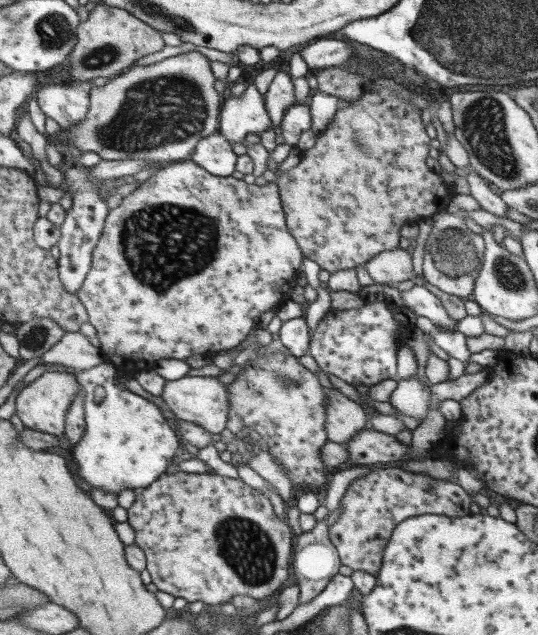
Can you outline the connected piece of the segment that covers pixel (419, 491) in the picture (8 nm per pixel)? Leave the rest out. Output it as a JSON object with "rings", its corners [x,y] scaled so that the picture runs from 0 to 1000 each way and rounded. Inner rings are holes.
{"rings":[[[721,735],[721,737],[703,737],[703,740],[691,740],[691,743],[684,743],[684,746],[673,746],[673,750],[665,750],[658,759],[647,767],[643,778],[638,781],[638,786],[632,789],[638,797],[636,808],[632,809],[628,819],[625,819],[623,825],[613,828],[613,843],[615,850],[621,858],[628,863],[630,874],[634,876],[634,887],[645,890],[654,898],[677,898],[688,901],[691,906],[701,907],[706,904],[706,898],[710,898],[710,891],[714,887],[714,869],[717,869],[721,861],[721,854],[727,852],[729,841],[734,839],[736,828],[743,827],[751,819],[762,817],[764,814],[775,811],[788,809],[814,809],[814,811],[831,811],[840,814],[866,814],[875,813],[879,808],[874,805],[874,798],[877,798],[877,783],[855,767],[855,764],[848,764],[848,757],[833,757],[833,756],[814,756],[792,748],[788,745],[770,745],[753,742],[745,739],[745,735]]]}

